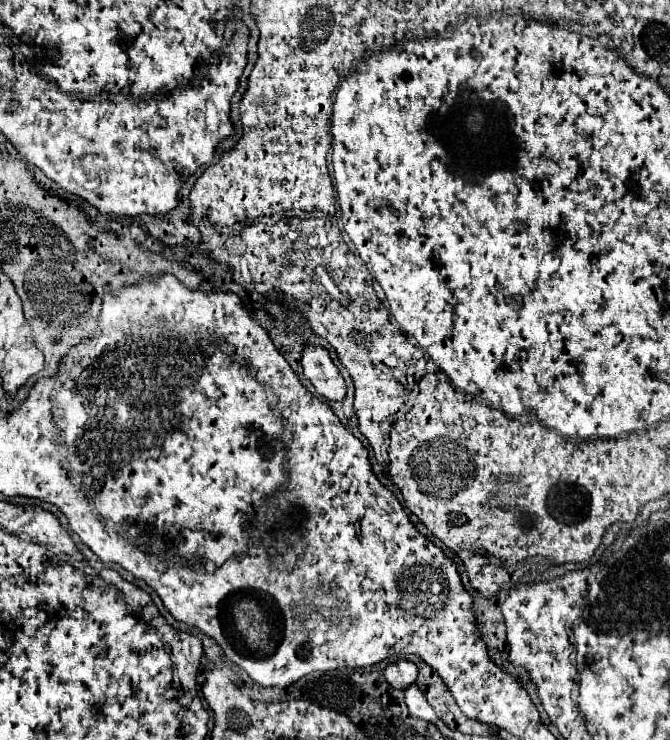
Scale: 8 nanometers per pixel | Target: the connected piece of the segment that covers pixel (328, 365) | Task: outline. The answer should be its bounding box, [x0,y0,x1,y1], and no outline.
[302,344,346,400]

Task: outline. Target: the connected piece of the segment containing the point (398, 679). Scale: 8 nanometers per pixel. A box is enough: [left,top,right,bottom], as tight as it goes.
[384,660,418,690]

